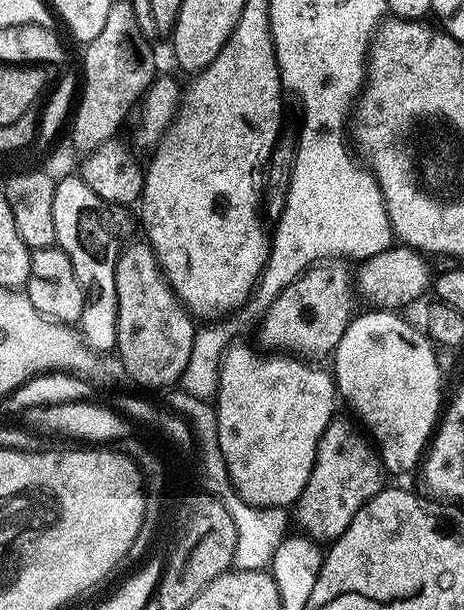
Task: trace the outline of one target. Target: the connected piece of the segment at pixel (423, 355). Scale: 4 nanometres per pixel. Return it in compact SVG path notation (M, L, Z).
M365 310L362 316L354 315L350 319L347 330L343 334L343 338L339 338L337 349L331 353L331 361L333 360L333 368L331 367L331 375L336 383L337 391L340 399L345 400L353 407L352 415L367 429L368 435L375 441L376 447L381 453L381 461L386 469L390 472L409 472L413 467L422 463L423 457L427 452L427 445L430 443L431 437L439 423L439 417L443 412L443 400L441 404L441 368L437 365L437 352L432 340L424 331L412 328L407 321L404 320L404 315L398 314L393 310Z

